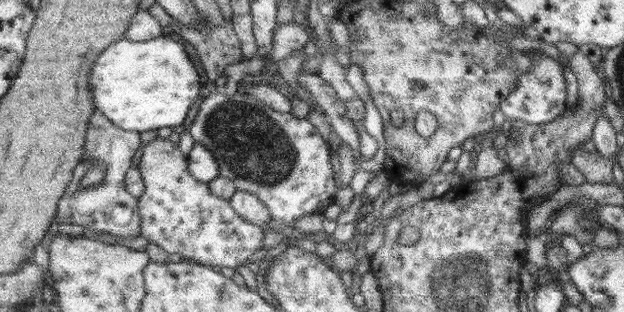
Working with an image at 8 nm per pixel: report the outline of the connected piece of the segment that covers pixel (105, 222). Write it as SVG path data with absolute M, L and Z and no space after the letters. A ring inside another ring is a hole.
M95 110L90 119L90 131L87 134L86 153L82 164L75 169L75 181L62 197L57 213L59 223L73 223L89 227L94 231L109 233L120 238L131 238L142 235L142 221L139 213L139 200L127 191L126 176L133 166L133 155L143 148L141 133L121 129L115 125L110 117L101 110ZM93 165L101 165L105 169L105 182L85 188L81 186L81 179L89 175Z

